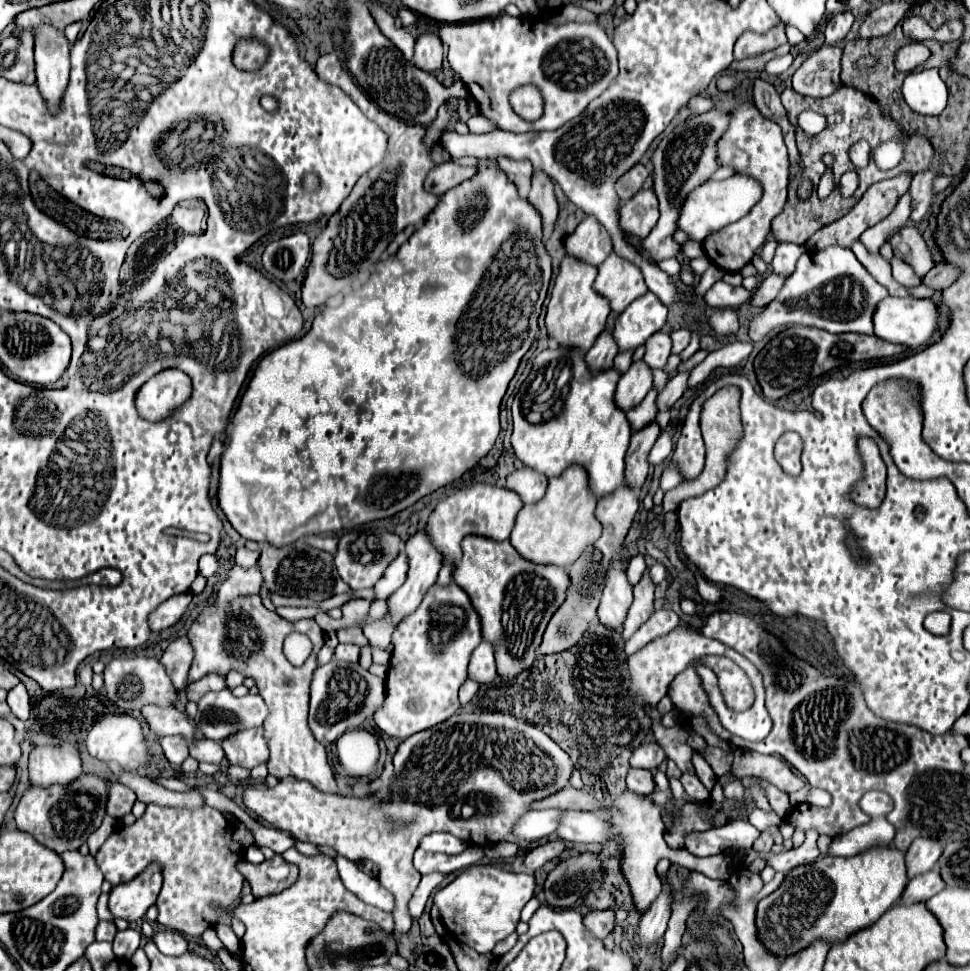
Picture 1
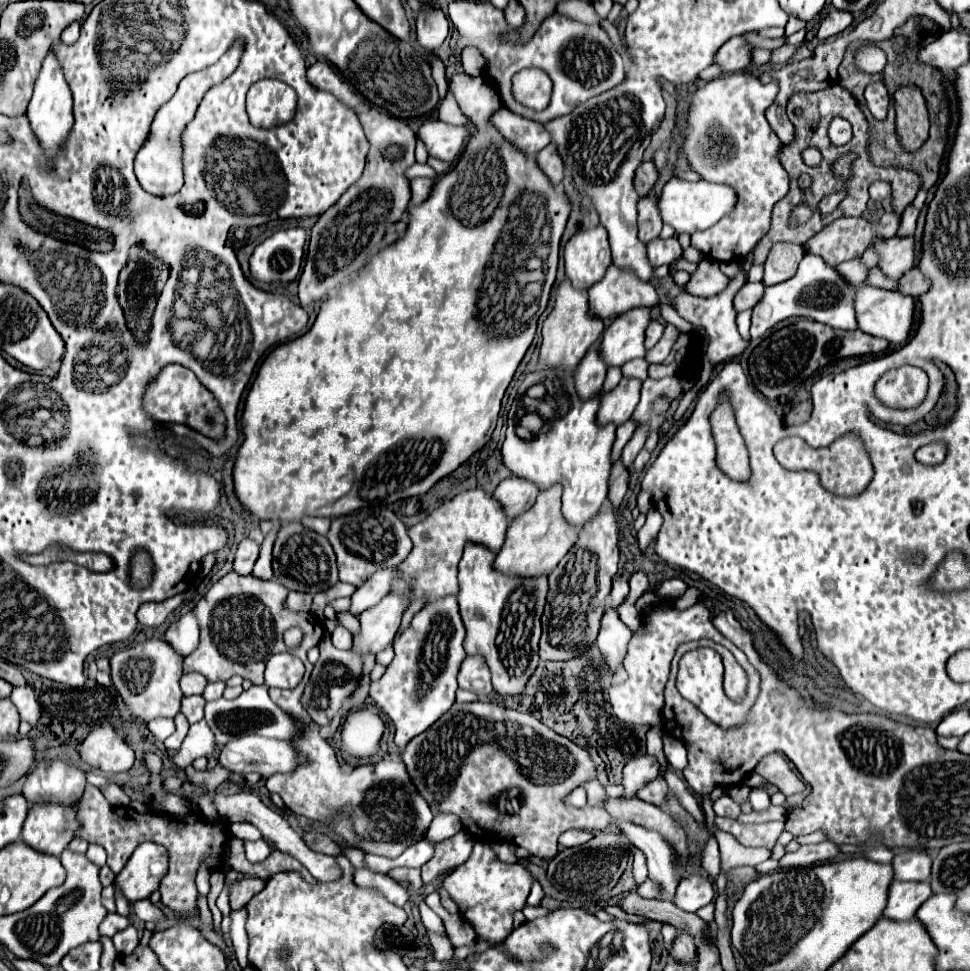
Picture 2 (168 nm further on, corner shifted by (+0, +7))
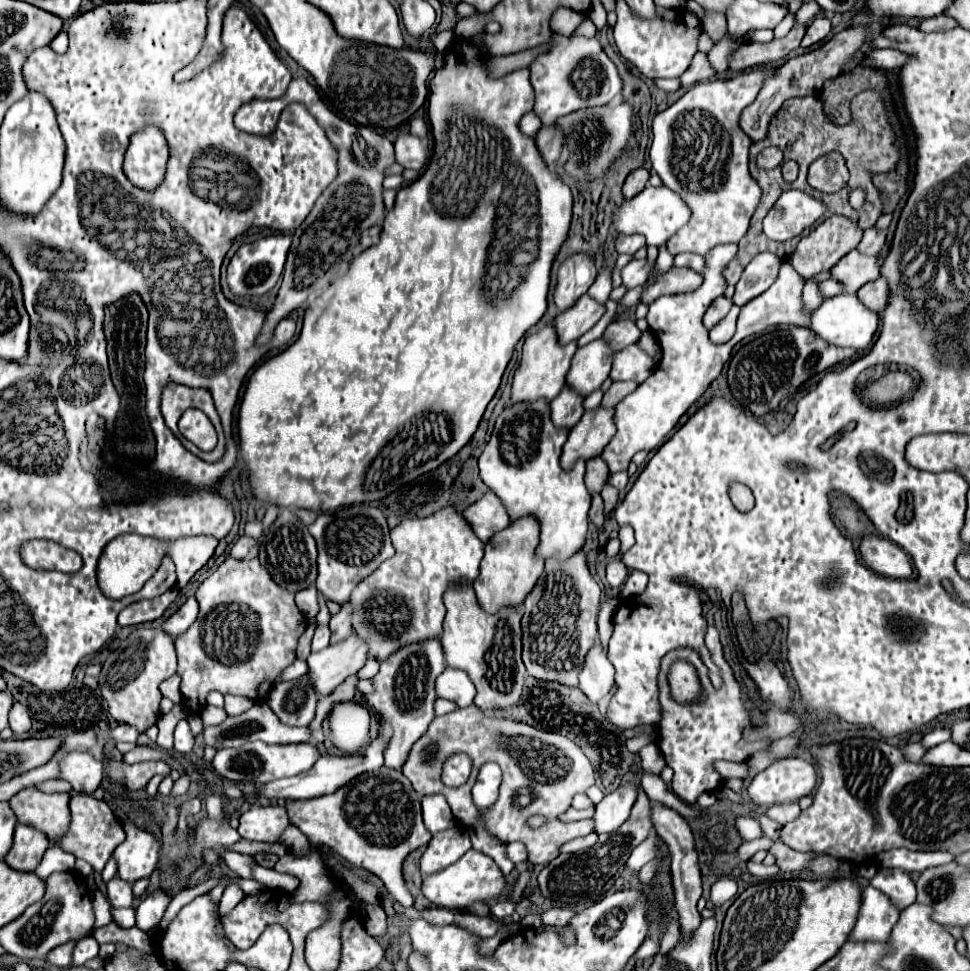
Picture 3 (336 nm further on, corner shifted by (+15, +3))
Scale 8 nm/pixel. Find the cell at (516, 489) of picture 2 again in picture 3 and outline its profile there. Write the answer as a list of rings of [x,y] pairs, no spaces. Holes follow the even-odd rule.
[[[487,492],[483,498],[479,498],[475,504],[471,504],[467,510],[463,510],[463,516],[473,526],[475,534],[483,542],[487,542],[495,532],[509,526],[507,508],[493,492]]]

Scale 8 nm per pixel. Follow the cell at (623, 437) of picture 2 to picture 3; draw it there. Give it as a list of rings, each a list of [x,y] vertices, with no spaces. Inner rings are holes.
[[[597,456],[597,458],[591,458],[589,462],[587,462],[587,474],[585,474],[585,484],[587,484],[587,488],[593,492],[593,490],[601,490],[601,486],[605,484],[605,478],[607,478],[607,474],[609,474],[609,468],[607,468],[607,464],[603,462],[603,458],[601,456]]]

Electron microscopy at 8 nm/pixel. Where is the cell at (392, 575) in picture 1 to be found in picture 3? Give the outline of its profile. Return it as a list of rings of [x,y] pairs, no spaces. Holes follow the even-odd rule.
[[[345,602],[345,604],[341,604],[341,610],[331,618],[329,628],[333,634],[333,642],[339,642],[341,638],[347,638],[353,632],[351,614],[353,614],[353,604]]]

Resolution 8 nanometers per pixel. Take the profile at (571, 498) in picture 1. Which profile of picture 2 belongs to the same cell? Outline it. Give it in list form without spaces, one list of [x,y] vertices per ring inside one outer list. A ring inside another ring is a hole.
[[[552,486],[550,490],[540,492],[536,504],[510,522],[506,542],[494,560],[494,570],[512,578],[536,578],[540,574],[550,574],[558,566],[558,562],[572,548],[580,532],[578,526],[570,526],[564,520],[560,512],[560,496],[562,486]]]

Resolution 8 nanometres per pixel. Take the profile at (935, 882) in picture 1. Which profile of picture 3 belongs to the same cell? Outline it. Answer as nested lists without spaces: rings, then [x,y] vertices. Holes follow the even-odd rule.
[[[867,886],[861,894],[861,912],[849,938],[859,942],[889,940],[891,930],[899,920],[899,912],[901,910],[881,890]]]

